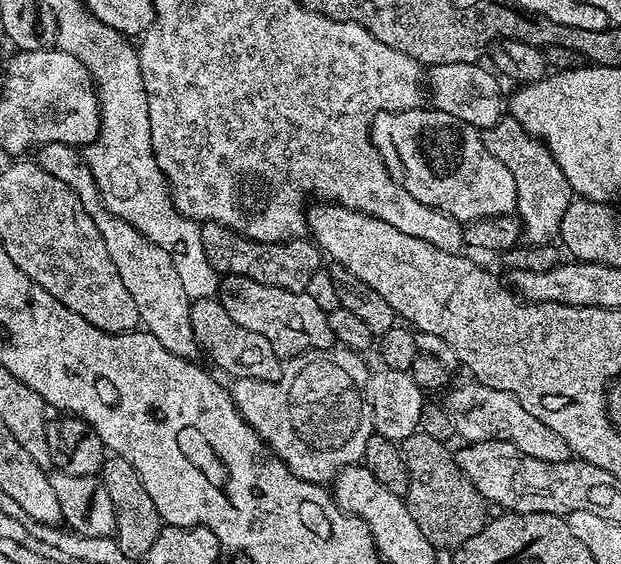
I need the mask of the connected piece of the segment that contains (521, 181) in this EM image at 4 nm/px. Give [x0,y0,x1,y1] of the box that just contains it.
[481,114,574,245]

